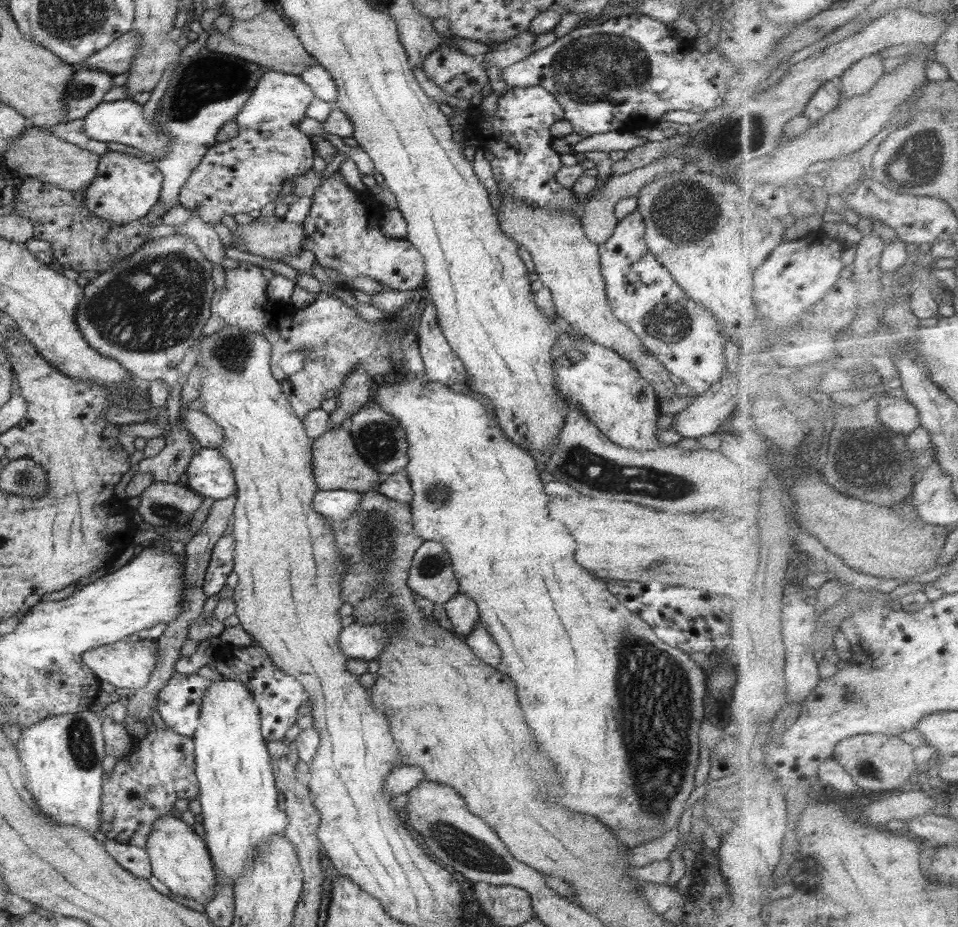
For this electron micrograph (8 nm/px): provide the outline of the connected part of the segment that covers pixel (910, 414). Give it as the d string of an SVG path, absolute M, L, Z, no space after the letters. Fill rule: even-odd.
M898 395L879 397L881 419L893 432L912 435L922 425L922 412L910 399Z

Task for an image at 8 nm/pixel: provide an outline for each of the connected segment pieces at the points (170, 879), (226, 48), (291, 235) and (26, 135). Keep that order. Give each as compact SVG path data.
M166 813L154 821L154 829L146 839L145 849L150 858L152 874L163 882L172 894L182 895L202 904L208 904L216 897L214 890L218 886L218 880L206 842L182 821L178 813Z
M266 8L264 12L250 17L250 19L232 21L226 34L221 34L213 27L204 49L209 52L238 56L242 60L260 64L264 69L277 70L284 74L298 75L298 73L302 73L302 69L306 69L306 65L318 63L314 56L306 52L294 29L282 20L278 12L274 12L270 8Z
M284 218L274 223L262 223L258 219L240 225L240 235L234 233L234 246L262 256L266 260L284 262L286 256L302 251L302 240L306 236L303 222L290 222Z
M30 124L19 138L7 147L3 155L10 169L27 177L40 180L44 185L55 186L62 190L84 190L88 188L98 175L101 156L88 150L82 150L74 144L53 136L44 128Z

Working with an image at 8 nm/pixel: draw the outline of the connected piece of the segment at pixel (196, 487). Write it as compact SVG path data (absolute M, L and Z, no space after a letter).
M202 447L198 454L192 456L185 474L188 475L186 486L203 497L222 500L237 492L232 467L218 448Z

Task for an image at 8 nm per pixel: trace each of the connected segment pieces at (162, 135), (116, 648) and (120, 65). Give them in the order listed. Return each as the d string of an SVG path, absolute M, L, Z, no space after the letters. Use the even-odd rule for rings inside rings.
M119 99L116 102L102 101L100 105L94 107L84 118L84 132L92 140L99 140L104 143L113 143L128 145L148 153L159 160L167 152L167 142L169 135L164 130L164 126L156 128L154 121L160 121L153 118L148 121L143 115L143 105L134 102L132 99Z
M136 633L119 642L88 650L82 654L81 660L99 682L108 682L116 689L130 689L131 692L135 692L148 684L152 671L156 669L157 653L157 640L140 638Z
M132 30L112 41L106 48L92 54L86 61L80 61L73 66L76 70L86 66L108 74L124 74L130 69L130 63L134 61L134 55L138 53L140 47L142 47L142 38L136 30Z

